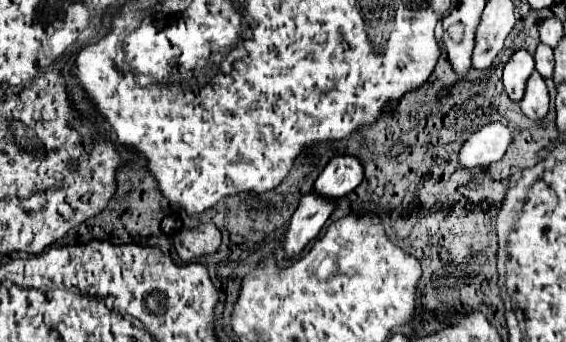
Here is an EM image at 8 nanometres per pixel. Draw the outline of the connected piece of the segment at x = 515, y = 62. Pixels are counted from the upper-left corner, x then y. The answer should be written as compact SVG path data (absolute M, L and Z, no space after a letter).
M525 49L515 51L505 63L503 85L513 101L521 101L521 93L525 93L525 81L529 79L529 73L533 73L533 69L535 69L533 57Z

